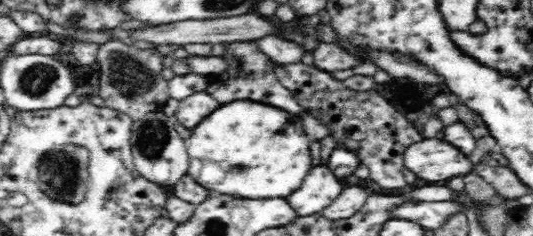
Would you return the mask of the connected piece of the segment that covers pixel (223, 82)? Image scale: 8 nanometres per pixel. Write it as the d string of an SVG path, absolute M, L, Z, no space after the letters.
M252 42L247 43L229 43L223 57L231 63L231 68L227 74L221 74L212 79L208 84L208 92L215 100L219 100L221 104L233 102L233 100L253 100L253 102L263 102L274 108L283 108L287 112L291 112L297 119L302 120L306 116L308 110L304 108L295 96L275 78L274 64L267 55L260 52L256 45Z

